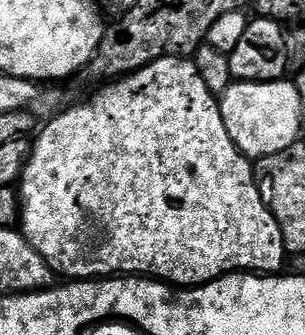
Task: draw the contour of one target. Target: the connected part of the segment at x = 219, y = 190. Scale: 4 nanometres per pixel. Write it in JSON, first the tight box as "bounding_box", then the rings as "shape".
{"bounding_box":[17,56,289,286],"shape":[[[166,56],[157,62],[153,62],[149,66],[145,66],[141,70],[131,73],[129,76],[122,77],[118,82],[112,83],[108,92],[100,94],[96,100],[91,100],[88,104],[83,104],[80,108],[73,108],[62,111],[54,118],[48,119],[47,124],[34,137],[29,163],[17,185],[17,191],[21,197],[21,231],[26,240],[31,243],[33,250],[37,250],[37,254],[41,254],[41,258],[47,260],[47,264],[56,277],[66,278],[68,281],[76,280],[97,280],[100,278],[114,278],[117,276],[142,276],[144,278],[154,278],[162,280],[172,286],[198,286],[208,284],[210,280],[218,280],[220,276],[228,274],[279,274],[284,271],[283,259],[288,259],[289,253],[286,244],[283,242],[283,235],[279,229],[277,218],[267,208],[267,203],[263,201],[263,196],[259,193],[259,181],[257,179],[256,169],[253,167],[252,161],[240,152],[239,148],[233,142],[233,138],[229,138],[229,130],[225,130],[225,122],[223,115],[219,109],[219,100],[211,93],[209,86],[205,86],[205,78],[201,78],[199,68],[195,64],[194,59],[184,58],[181,56]]]}

